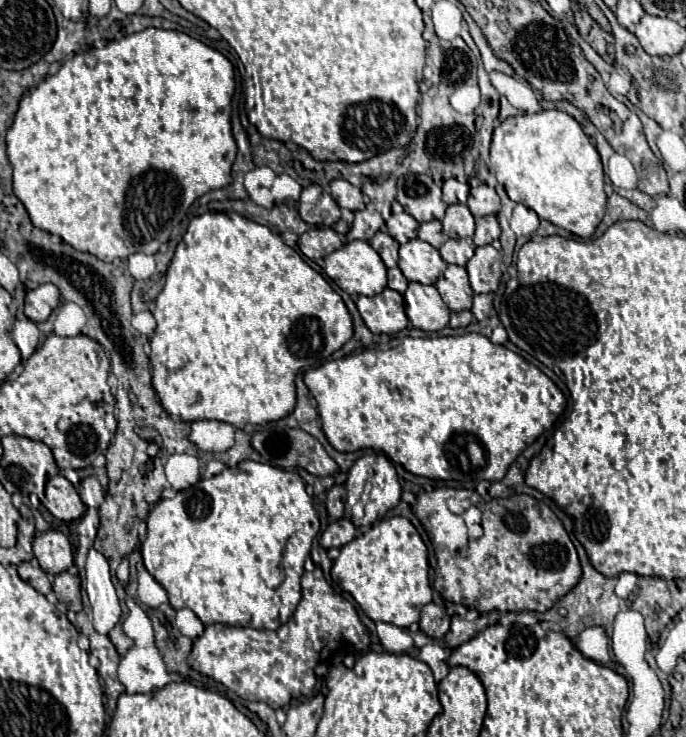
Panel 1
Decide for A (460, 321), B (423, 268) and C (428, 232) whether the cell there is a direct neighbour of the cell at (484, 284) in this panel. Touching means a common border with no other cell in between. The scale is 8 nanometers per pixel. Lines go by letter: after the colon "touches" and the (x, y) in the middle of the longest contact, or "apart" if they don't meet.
A: apart
B: apart
C: apart

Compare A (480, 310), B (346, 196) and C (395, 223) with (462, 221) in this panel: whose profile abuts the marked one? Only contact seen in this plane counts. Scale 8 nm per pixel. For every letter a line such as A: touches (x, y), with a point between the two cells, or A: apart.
A: apart
B: apart
C: apart

